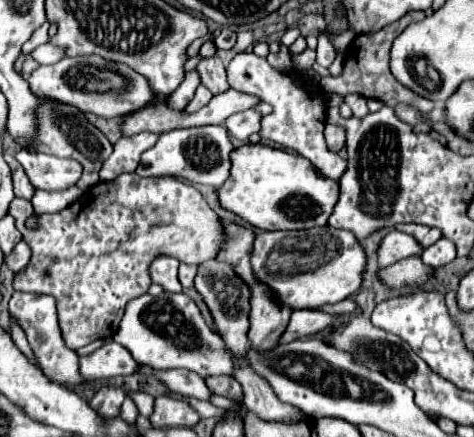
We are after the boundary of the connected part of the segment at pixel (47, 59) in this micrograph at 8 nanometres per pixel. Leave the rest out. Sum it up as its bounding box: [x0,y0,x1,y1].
[30,43,64,65]

